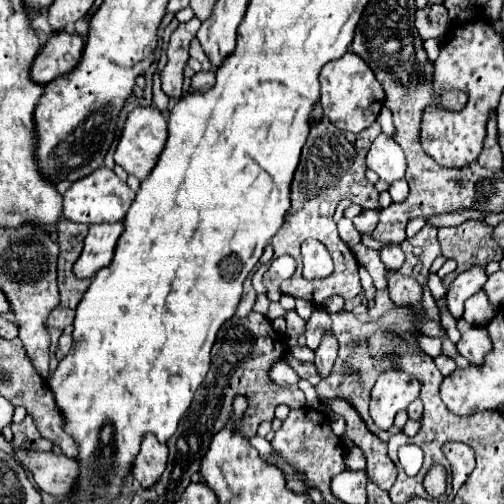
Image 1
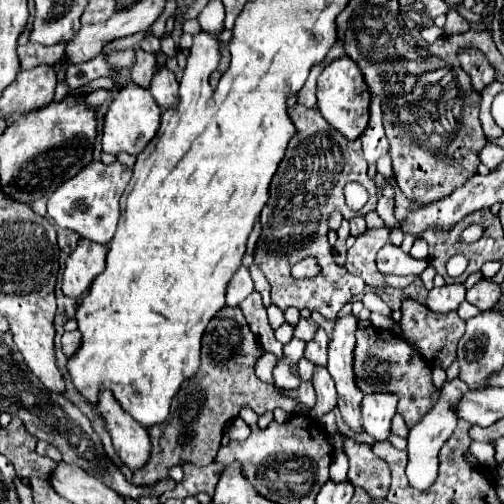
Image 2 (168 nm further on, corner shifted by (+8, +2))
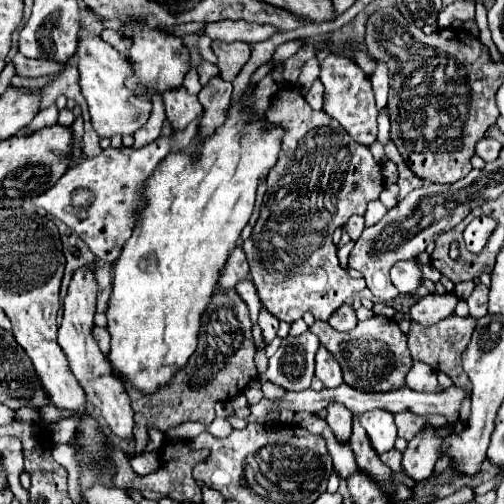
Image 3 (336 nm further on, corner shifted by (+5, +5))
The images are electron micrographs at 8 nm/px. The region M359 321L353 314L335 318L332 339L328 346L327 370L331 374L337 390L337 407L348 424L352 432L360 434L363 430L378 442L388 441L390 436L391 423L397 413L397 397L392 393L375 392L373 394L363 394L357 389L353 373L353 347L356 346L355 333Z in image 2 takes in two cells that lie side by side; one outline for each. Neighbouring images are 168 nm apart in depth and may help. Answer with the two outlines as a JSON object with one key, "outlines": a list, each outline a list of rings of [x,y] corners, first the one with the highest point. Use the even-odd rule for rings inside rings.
{"outlines":[[[[353,314],[349,316],[342,316],[342,318],[335,318],[332,339],[328,346],[328,363],[327,370],[331,374],[337,390],[337,407],[344,418],[345,424],[348,424],[352,432],[360,434],[363,431],[363,424],[361,418],[361,402],[365,394],[357,389],[355,377],[353,373],[353,347],[356,346],[355,333],[358,328],[359,321]]],[[[375,392],[364,395],[361,402],[363,430],[378,442],[388,441],[391,423],[397,413],[397,397],[392,393]]]]}

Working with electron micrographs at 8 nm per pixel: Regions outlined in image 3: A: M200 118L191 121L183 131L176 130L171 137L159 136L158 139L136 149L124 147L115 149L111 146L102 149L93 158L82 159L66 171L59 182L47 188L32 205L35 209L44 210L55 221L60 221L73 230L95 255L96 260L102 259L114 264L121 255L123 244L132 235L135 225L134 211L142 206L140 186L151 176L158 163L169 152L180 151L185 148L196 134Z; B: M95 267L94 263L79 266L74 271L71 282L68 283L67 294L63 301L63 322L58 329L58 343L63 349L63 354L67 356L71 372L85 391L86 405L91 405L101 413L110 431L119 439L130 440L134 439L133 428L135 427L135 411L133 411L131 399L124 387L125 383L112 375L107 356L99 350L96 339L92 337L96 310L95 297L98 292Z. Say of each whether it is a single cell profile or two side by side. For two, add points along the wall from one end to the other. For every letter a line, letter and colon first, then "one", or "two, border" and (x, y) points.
A: one
B: one

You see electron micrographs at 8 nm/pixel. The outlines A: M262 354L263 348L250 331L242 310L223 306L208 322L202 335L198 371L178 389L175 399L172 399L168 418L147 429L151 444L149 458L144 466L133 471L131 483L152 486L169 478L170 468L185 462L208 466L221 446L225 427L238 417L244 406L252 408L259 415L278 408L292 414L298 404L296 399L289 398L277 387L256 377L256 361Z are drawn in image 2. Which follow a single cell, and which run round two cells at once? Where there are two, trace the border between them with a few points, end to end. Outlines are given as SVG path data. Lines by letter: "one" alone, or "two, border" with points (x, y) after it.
A: one

